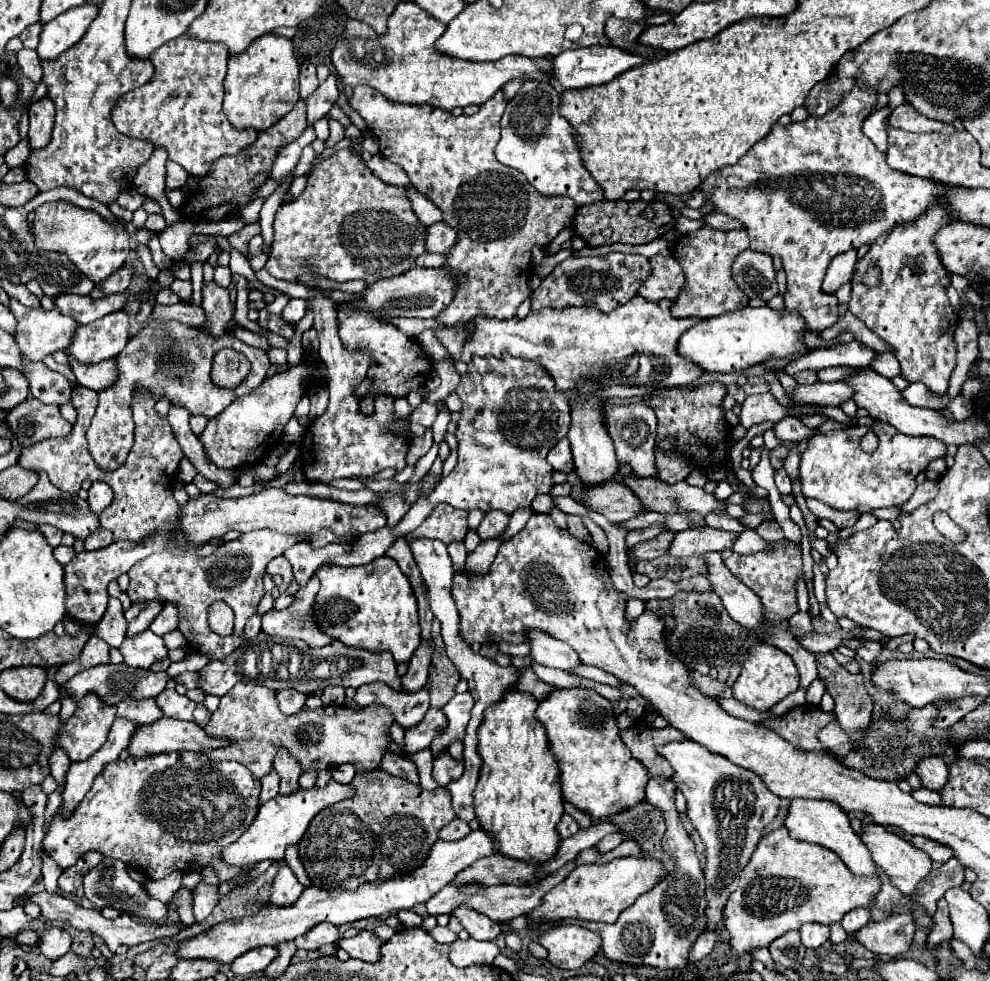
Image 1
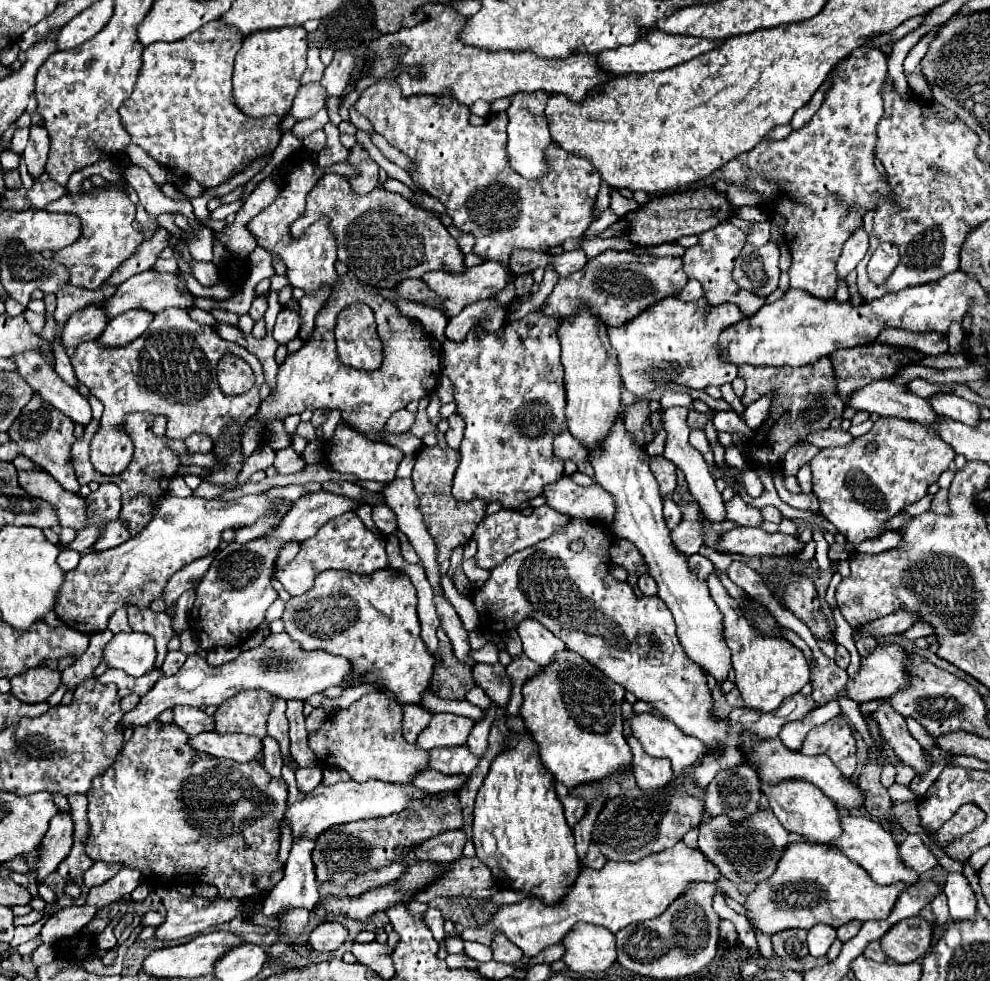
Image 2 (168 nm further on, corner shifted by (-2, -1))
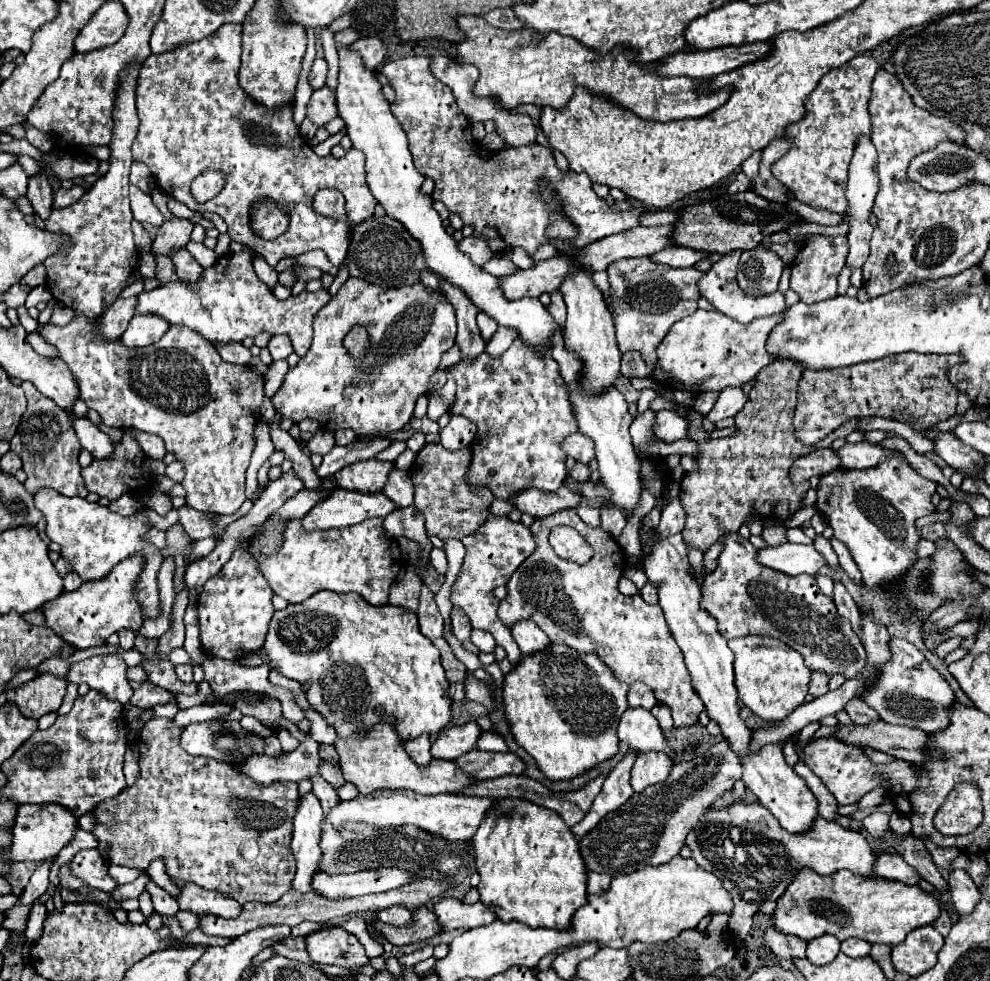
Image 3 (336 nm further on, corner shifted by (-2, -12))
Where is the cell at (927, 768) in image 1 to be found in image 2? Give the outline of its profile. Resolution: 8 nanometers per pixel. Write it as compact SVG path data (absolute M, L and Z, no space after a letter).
M881 699L881 707L873 711L873 719L879 723L881 737L889 743L895 755L905 765L913 767L917 775L925 775L931 765L923 755L923 747L911 737L905 719L895 713L895 709L887 703L887 699Z

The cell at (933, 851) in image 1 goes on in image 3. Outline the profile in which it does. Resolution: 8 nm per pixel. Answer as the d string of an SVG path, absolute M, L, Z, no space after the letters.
M881 854L877 860L877 876L887 880L897 880L907 886L919 884L919 874L913 866L909 866L899 854Z

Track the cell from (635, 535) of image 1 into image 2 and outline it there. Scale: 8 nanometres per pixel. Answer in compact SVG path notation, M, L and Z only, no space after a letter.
M665 501L663 503L663 513L665 513L665 523L669 523L671 529L675 529L681 523L681 511L679 511L677 503Z

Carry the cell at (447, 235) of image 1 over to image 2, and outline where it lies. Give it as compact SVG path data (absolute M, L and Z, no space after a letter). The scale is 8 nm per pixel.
M451 225L451 227L447 227L447 229L449 229L449 233L457 239L457 243L459 243L459 247L461 247L461 251L463 251L463 253L471 253L471 251L473 251L475 237L473 237L471 233L461 233L455 225Z

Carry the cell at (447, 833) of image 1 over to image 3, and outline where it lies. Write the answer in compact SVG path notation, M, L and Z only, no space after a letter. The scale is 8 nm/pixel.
M401 868L363 870L355 874L325 874L319 872L313 878L313 890L327 898L351 898L373 892L387 892L411 882L417 874Z

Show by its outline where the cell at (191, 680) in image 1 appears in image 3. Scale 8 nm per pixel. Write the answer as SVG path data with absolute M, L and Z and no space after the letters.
M135 682L135 694L131 696L131 704L145 710L155 704L169 702L169 696L171 696L171 692L167 692L161 686L155 686L151 682Z

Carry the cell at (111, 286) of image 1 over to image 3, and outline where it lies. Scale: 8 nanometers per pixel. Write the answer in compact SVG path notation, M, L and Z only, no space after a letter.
M173 218L173 220L165 222L159 228L157 238L153 240L151 254L153 256L169 256L169 254L173 254L175 250L183 248L189 242L191 230L193 230L193 224L189 220L185 220L185 218Z

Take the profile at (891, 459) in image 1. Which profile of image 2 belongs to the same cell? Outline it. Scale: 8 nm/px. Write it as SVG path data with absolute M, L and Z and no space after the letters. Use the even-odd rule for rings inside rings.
M881 417L867 435L857 437L847 447L821 449L809 465L813 471L813 493L819 497L821 513L849 543L859 545L865 539L885 533L891 517L923 499L929 485L947 471L953 459L955 451L931 427L907 419ZM869 443L875 443L877 449L867 451Z

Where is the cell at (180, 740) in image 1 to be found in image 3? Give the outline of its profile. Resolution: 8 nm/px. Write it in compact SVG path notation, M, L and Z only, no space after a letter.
M311 734L305 736L305 740L287 754L281 754L279 758L269 758L269 756L257 756L253 754L243 762L243 766L233 768L251 780L259 784L269 784L269 782L299 782L305 780L313 774L319 772L319 744L311 738Z

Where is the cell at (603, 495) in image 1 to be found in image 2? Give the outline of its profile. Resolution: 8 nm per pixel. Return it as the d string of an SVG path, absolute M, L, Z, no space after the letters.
M563 475L555 483L543 487L543 497L551 509L563 515L599 519L605 523L613 521L615 501L611 495L607 495L599 485L581 487L573 483L571 475Z

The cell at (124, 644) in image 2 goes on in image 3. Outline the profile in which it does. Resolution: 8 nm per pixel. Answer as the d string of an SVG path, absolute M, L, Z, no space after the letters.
M105 654L105 656L93 656L83 662L77 662L71 666L67 680L75 684L89 684L93 690L103 692L111 700L119 700L121 704L127 704L133 690L127 680L129 666L123 662L121 654Z

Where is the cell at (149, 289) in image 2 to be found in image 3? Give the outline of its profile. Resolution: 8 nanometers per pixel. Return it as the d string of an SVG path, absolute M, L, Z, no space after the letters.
M251 252L225 254L213 268L203 272L197 284L185 284L181 280L171 284L161 284L151 292L141 292L137 296L135 314L155 314L171 324L183 324L199 332L209 342L241 342L243 338L255 338L261 330L269 334L291 336L293 350L299 356L311 346L313 340L313 316L331 300L329 292L301 292L287 300L277 300L273 292L257 278L251 264Z

